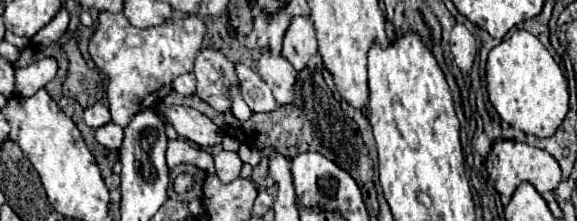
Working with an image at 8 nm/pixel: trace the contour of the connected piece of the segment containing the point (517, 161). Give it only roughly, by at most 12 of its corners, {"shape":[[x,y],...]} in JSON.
{"shape":[[512,139],[494,141],[486,171],[500,195],[522,181],[540,195],[560,183],[546,151]]}

